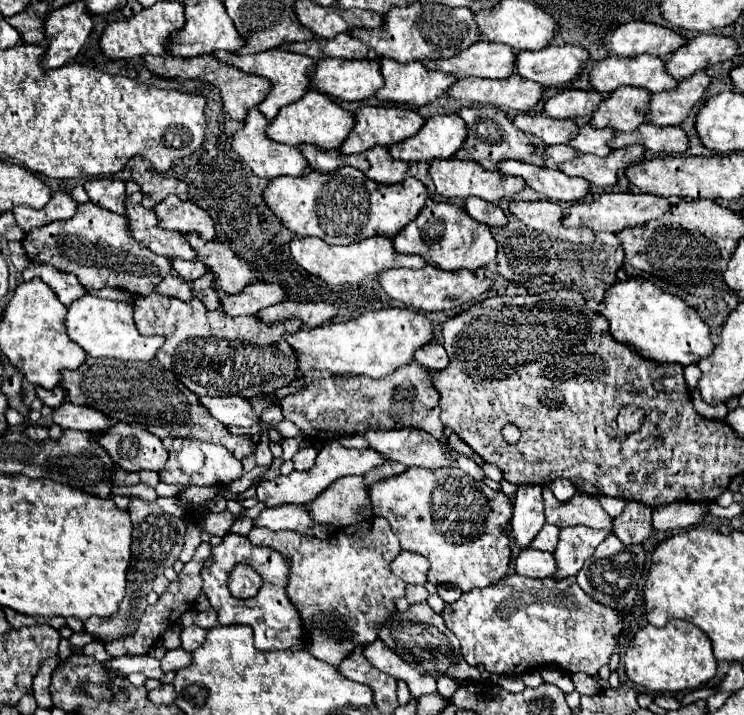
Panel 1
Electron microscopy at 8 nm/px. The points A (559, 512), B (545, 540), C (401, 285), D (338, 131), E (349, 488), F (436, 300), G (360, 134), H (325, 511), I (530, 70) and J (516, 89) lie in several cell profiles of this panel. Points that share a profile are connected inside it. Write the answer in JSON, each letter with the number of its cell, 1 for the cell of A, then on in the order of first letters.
{"A":1,"B":2,"C":3,"D":4,"E":5,"F":3,"G":6,"H":5,"I":7,"J":8}

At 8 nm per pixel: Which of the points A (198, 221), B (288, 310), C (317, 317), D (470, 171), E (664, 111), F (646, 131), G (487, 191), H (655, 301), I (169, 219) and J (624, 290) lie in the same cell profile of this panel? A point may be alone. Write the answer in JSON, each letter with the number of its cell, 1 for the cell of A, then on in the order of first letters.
{"A":1,"B":2,"C":2,"D":3,"E":4,"F":5,"G":3,"H":6,"I":1,"J":6}

